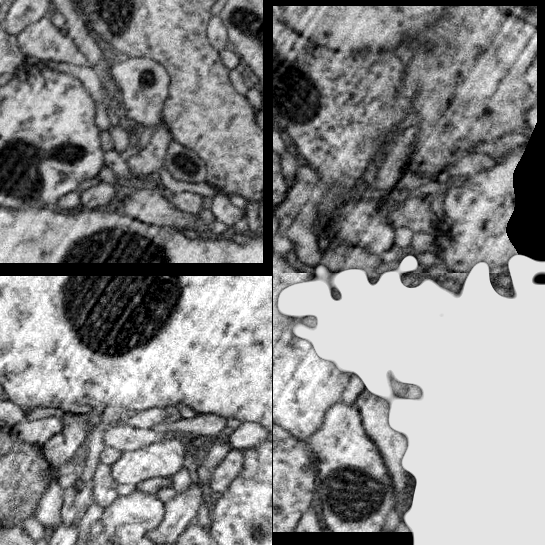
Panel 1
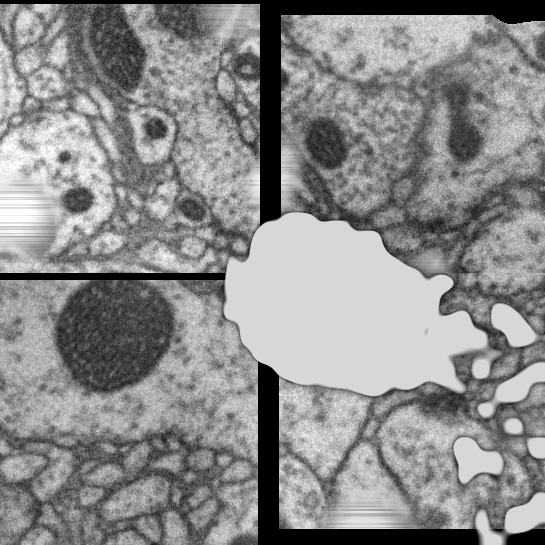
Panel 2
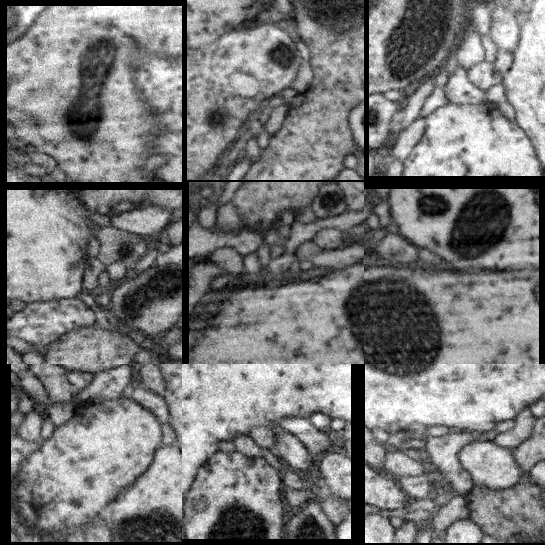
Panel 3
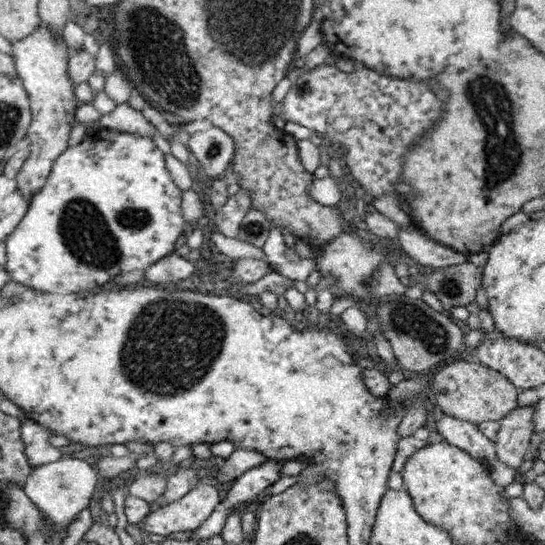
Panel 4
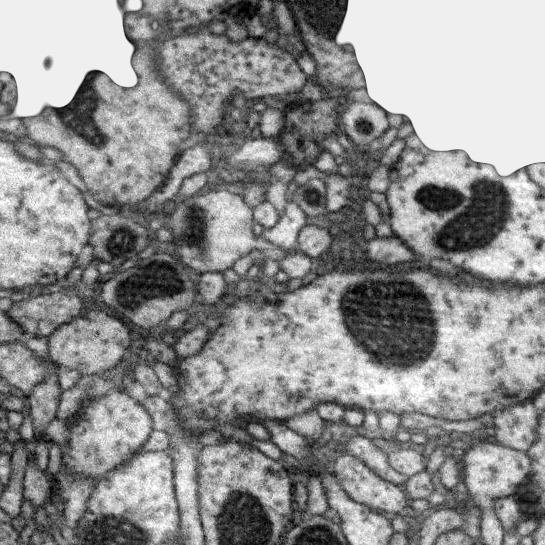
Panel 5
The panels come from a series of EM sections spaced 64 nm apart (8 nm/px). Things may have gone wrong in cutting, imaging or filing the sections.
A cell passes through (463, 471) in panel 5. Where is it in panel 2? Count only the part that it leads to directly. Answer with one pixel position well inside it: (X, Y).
(18, 470)

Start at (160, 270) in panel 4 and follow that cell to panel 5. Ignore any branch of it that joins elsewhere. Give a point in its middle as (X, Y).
(389, 251)

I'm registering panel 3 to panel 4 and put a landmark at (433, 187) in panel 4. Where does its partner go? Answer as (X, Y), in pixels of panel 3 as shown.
(149, 149)

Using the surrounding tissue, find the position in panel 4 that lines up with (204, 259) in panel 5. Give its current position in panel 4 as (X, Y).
(363, 297)

